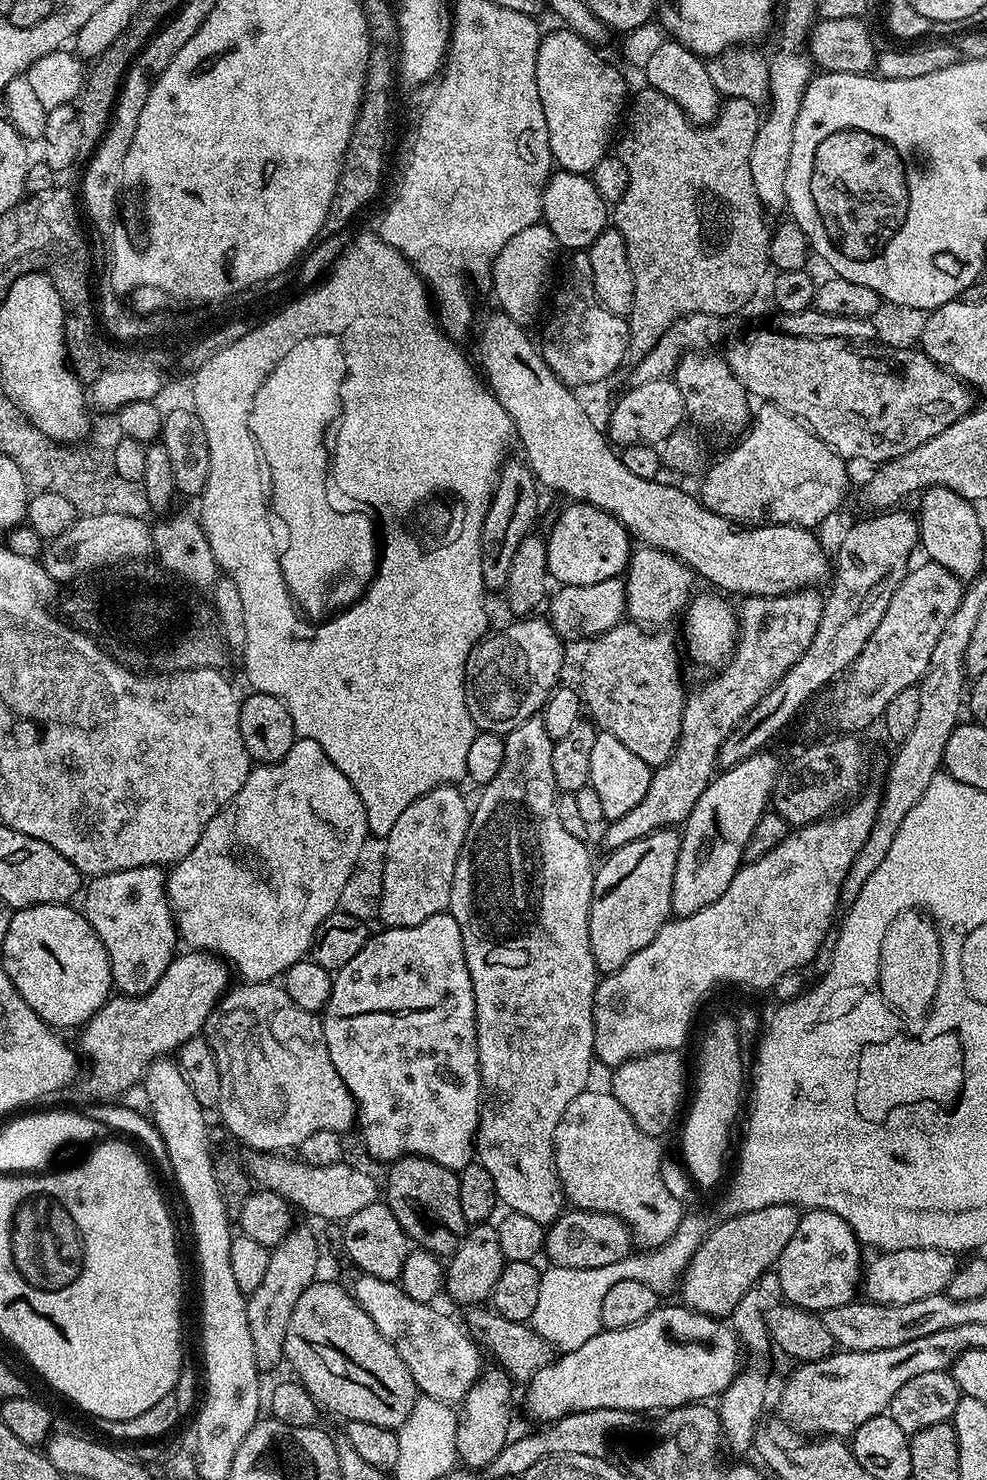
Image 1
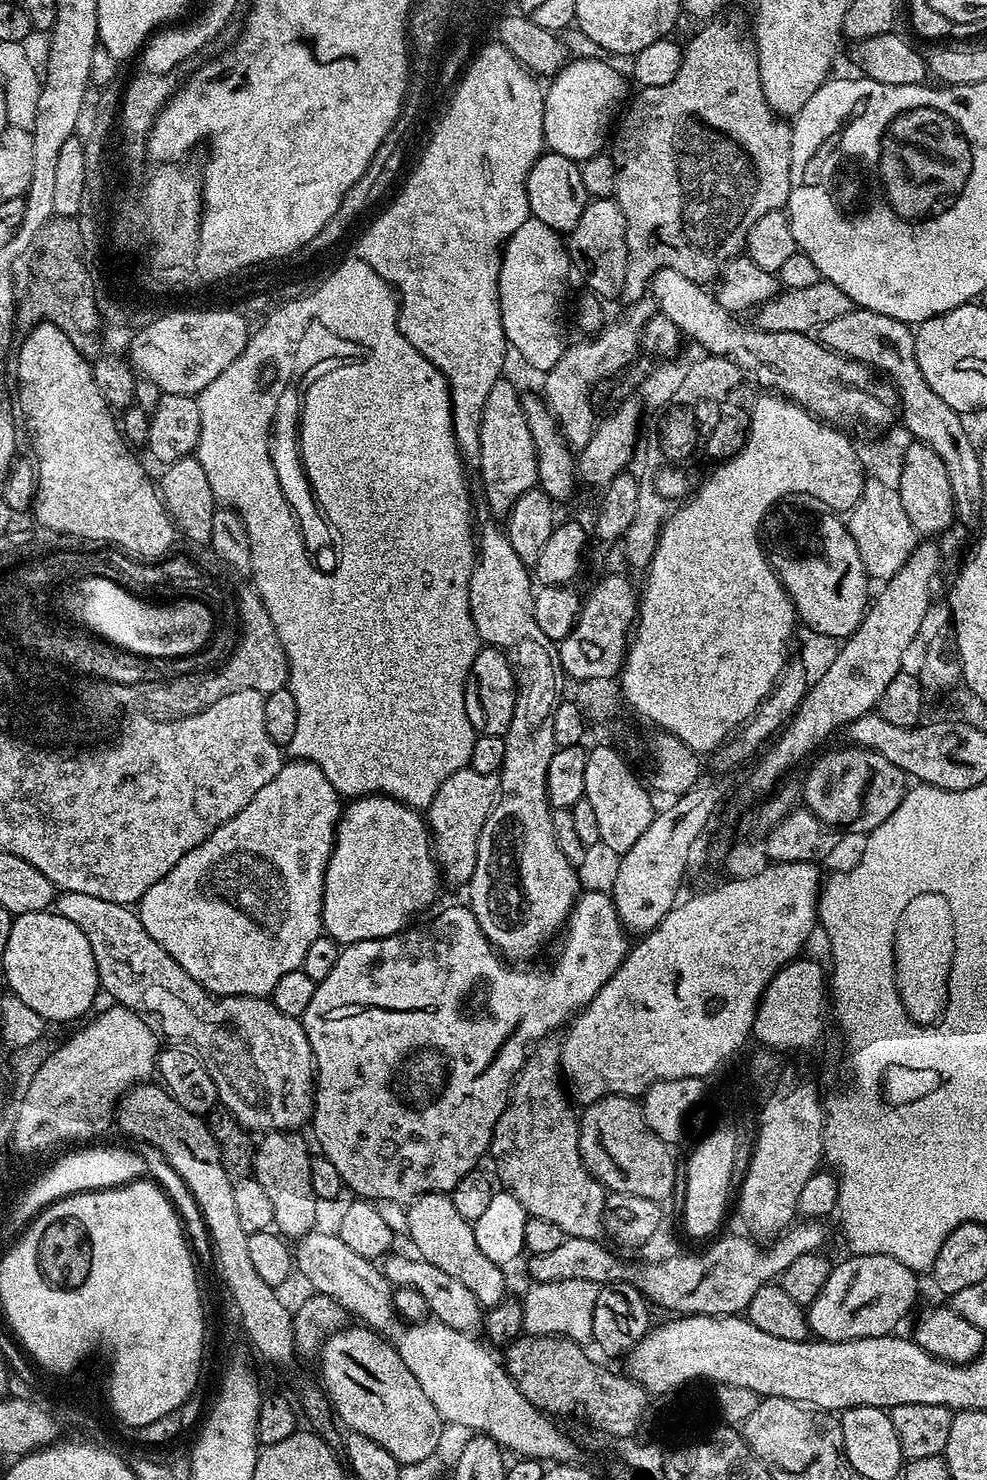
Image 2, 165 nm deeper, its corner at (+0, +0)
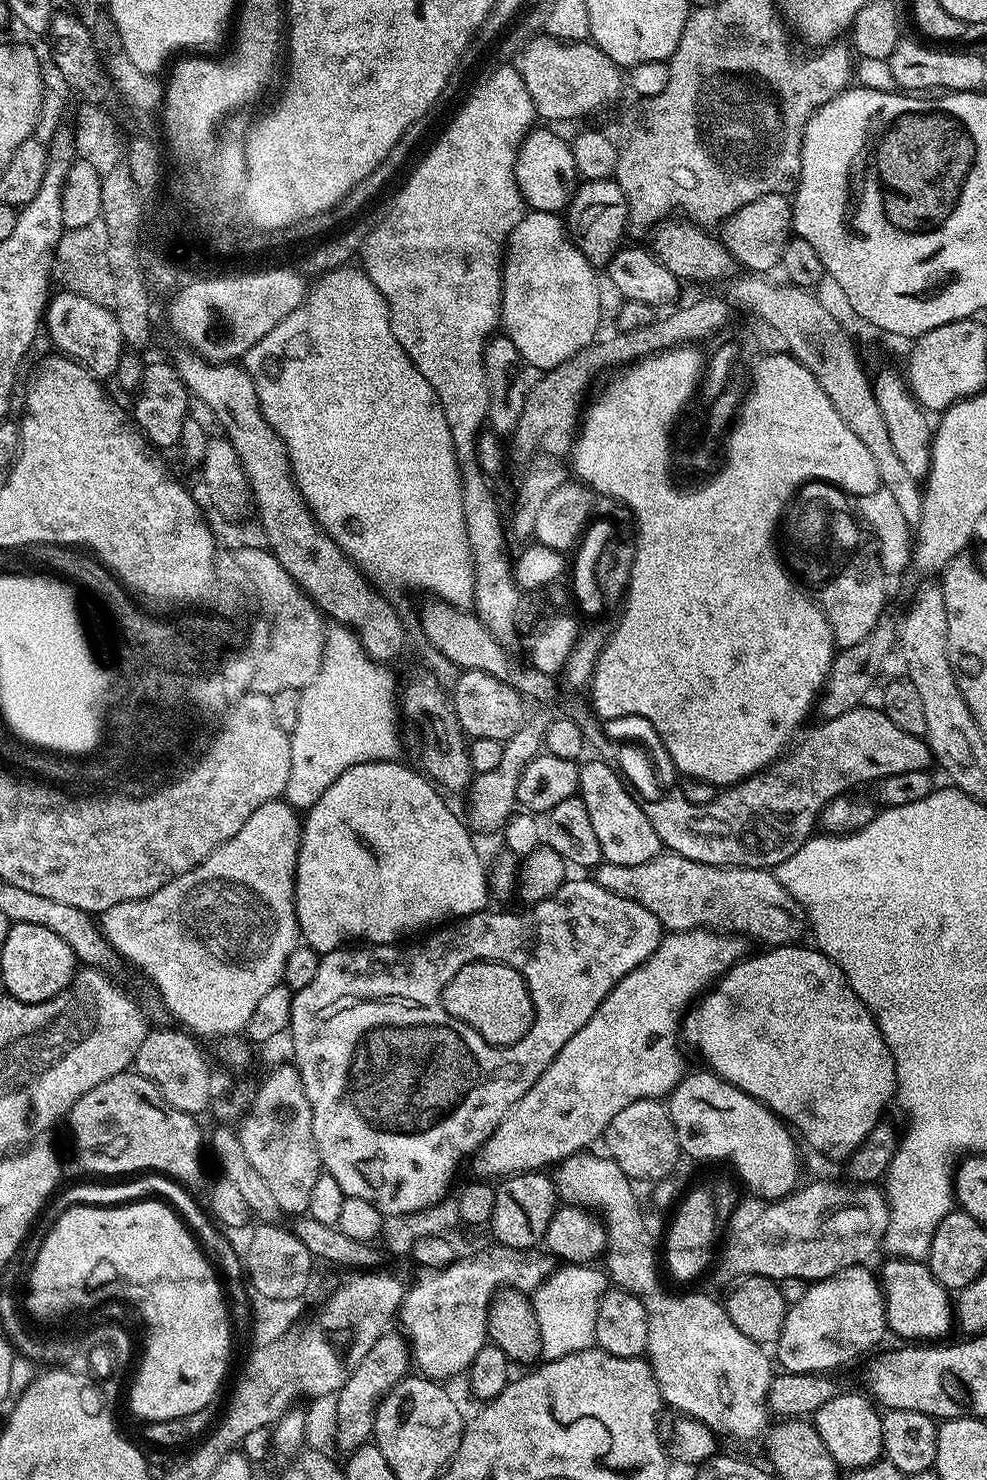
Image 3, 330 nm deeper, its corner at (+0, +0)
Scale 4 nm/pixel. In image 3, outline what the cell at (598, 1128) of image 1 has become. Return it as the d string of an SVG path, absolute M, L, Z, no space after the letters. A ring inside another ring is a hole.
M659 1099L630 1102L610 1122L602 1137L602 1144L608 1147L607 1155L632 1180L657 1182L671 1177L676 1163L682 1160L680 1145L676 1143L676 1131L668 1109Z

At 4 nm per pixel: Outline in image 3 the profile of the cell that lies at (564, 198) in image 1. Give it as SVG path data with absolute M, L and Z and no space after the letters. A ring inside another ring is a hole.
M533 127L525 136L516 159L516 181L525 205L531 211L560 214L572 203L572 193L578 187L578 177L571 143L548 128L551 127Z

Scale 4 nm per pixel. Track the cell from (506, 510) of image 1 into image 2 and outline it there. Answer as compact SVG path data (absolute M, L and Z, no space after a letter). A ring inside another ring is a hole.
M502 378L494 382L490 395L486 397L486 410L482 410L480 427L480 484L484 487L484 500L496 518L506 518L518 498L538 484L538 462L534 438L526 422L524 400L520 392Z

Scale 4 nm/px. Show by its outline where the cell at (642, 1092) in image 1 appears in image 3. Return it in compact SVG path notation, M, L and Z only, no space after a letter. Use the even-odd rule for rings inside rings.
M707 1070L699 1071L689 1071L666 1100L668 1116L672 1119L676 1143L680 1145L681 1153L685 1157L693 1156L696 1160L729 1160L733 1170L737 1172L732 1171L739 1183L745 1189L748 1187L750 1191L757 1192L764 1202L781 1200L796 1191L801 1183L800 1152L796 1149L798 1140L793 1129L779 1119L768 1105L761 1104L753 1096L747 1096L740 1088L726 1082L724 1077Z

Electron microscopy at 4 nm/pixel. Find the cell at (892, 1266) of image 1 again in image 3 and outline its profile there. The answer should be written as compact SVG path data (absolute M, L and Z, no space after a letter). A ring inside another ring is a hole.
M855 1264L825 1280L809 1283L801 1292L798 1302L790 1305L782 1334L774 1345L775 1359L780 1359L779 1367L785 1372L822 1372L831 1373L832 1368L840 1368L851 1360L859 1358L863 1352L868 1352L880 1339L884 1332L889 1331L884 1305L884 1292L875 1271L863 1264Z

